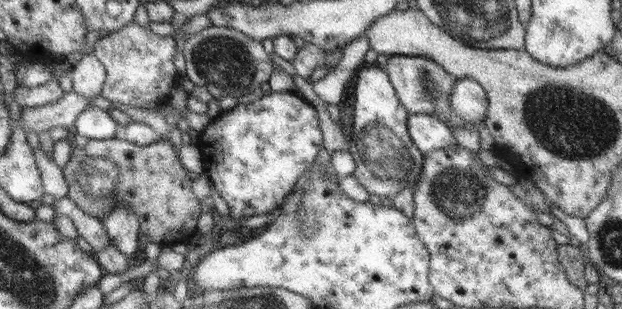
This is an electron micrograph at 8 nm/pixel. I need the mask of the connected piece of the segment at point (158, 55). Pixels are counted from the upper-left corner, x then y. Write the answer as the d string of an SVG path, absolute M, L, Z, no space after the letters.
M131 23L96 41L93 47L93 54L107 72L101 96L111 102L151 110L153 106L160 106L167 99L170 100L171 92L177 86L181 86L183 76L174 66L177 49L172 36L163 37L149 27Z

